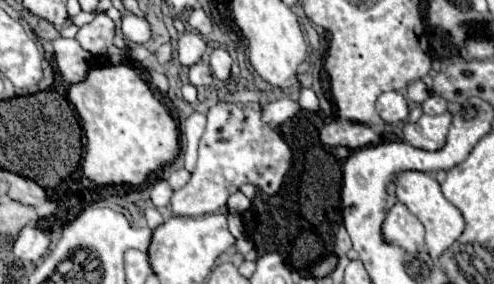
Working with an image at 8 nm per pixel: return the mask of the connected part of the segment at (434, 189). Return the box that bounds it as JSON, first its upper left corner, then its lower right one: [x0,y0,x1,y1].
[395,171,465,259]

